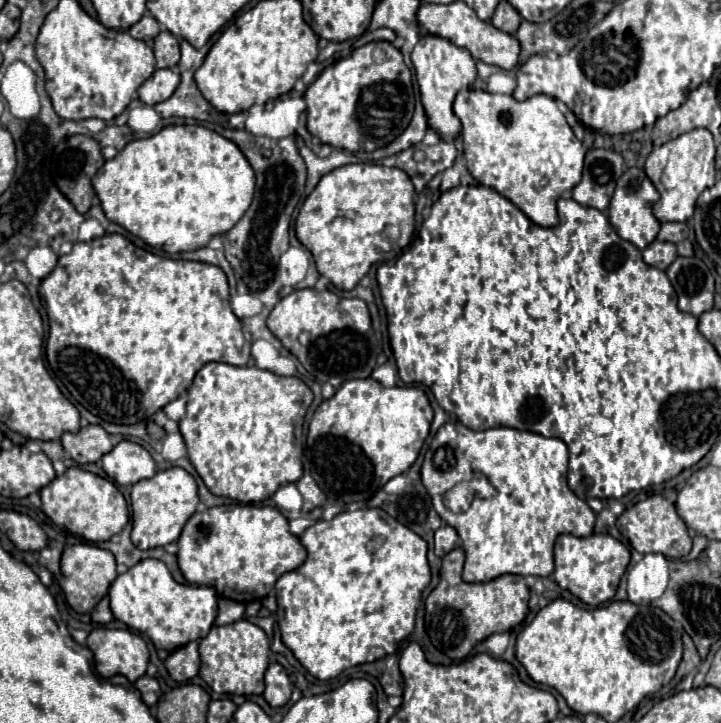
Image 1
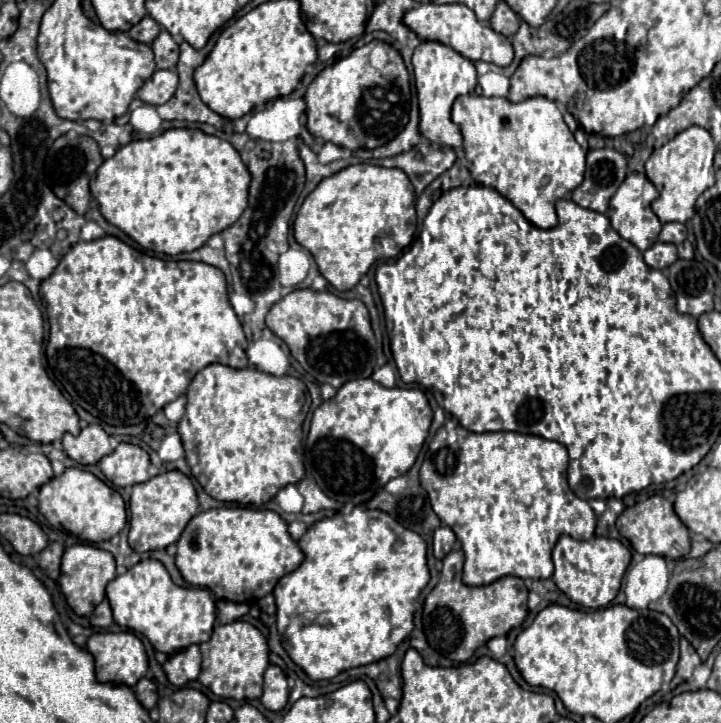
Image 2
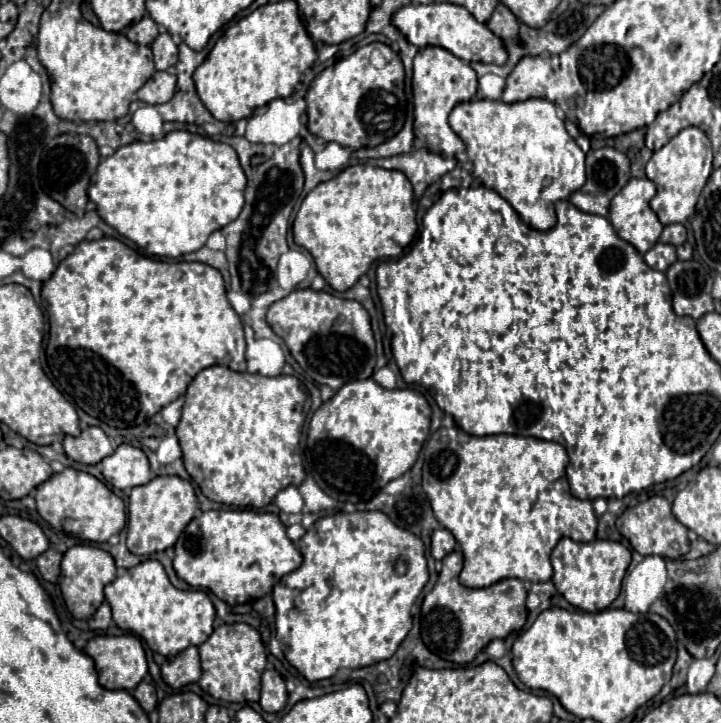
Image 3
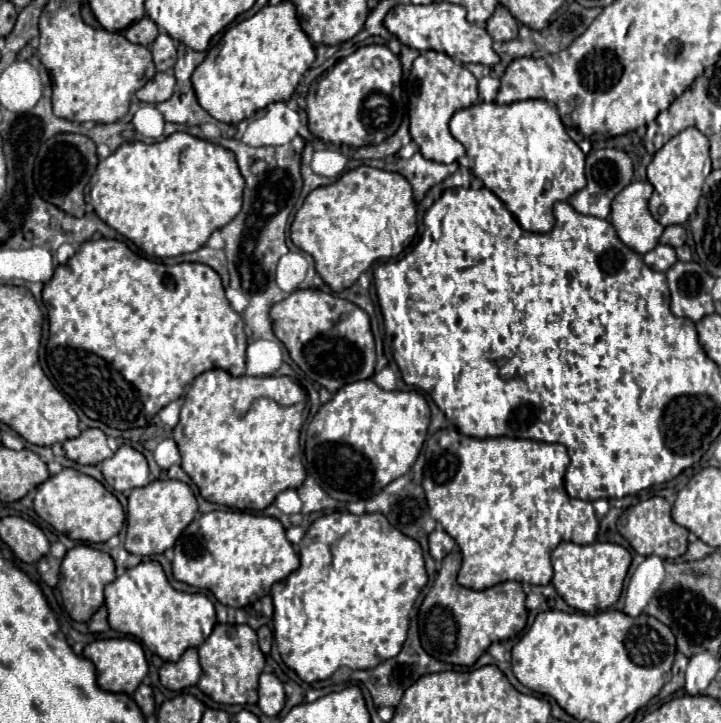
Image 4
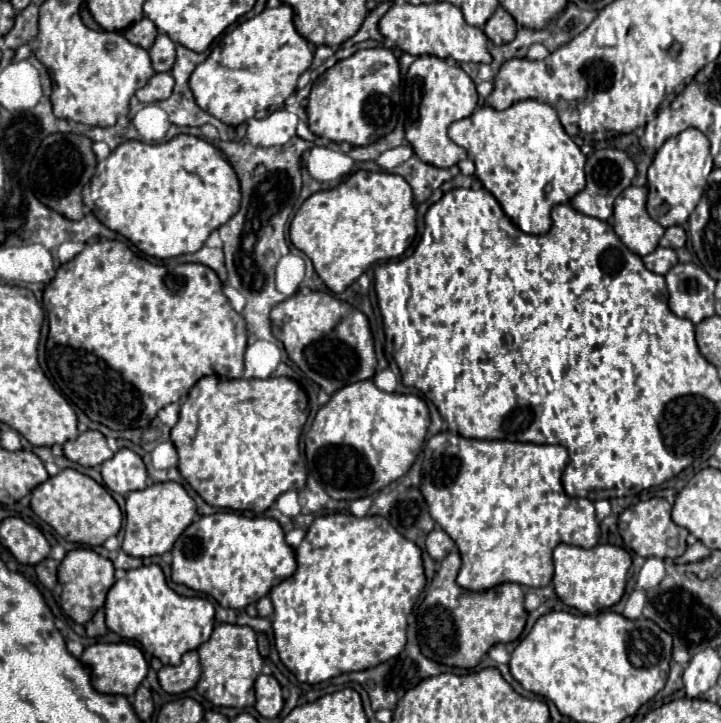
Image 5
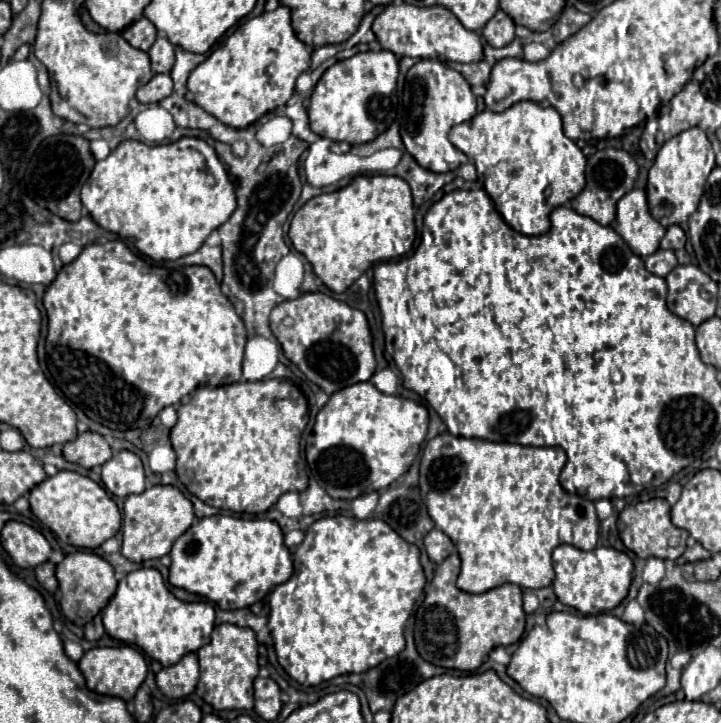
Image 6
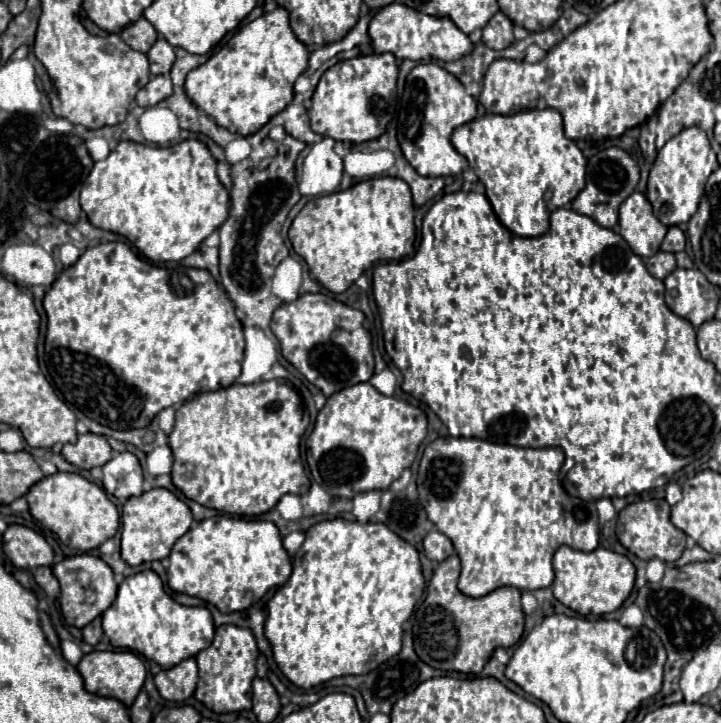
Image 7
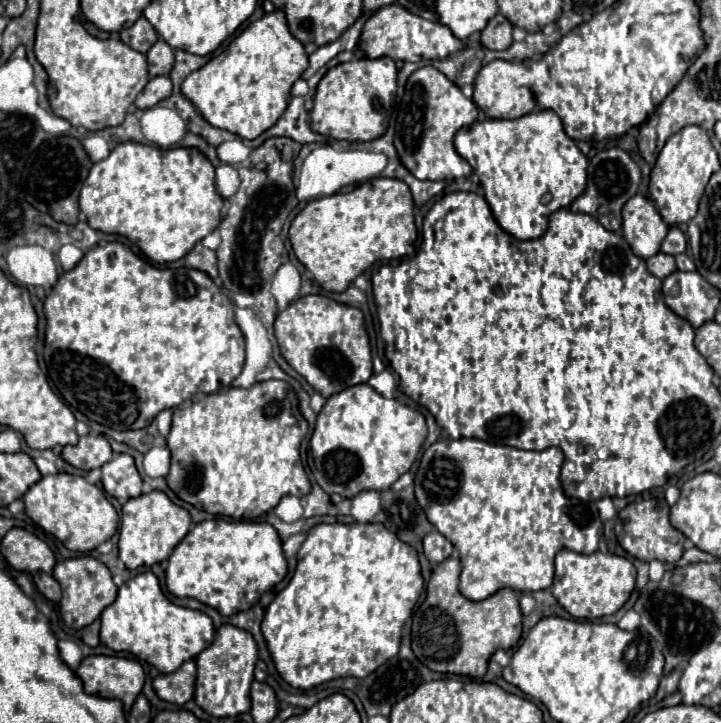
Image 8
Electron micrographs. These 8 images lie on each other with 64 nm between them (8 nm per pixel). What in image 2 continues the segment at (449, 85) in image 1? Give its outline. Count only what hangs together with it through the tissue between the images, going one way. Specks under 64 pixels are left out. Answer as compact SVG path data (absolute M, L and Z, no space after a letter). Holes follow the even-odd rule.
M424 40L418 44L414 56L414 78L416 78L416 92L420 104L420 130L422 136L430 142L438 142L442 148L462 148L462 132L458 124L452 122L450 112L452 104L458 96L470 94L476 88L476 68L474 64L452 50L446 44Z

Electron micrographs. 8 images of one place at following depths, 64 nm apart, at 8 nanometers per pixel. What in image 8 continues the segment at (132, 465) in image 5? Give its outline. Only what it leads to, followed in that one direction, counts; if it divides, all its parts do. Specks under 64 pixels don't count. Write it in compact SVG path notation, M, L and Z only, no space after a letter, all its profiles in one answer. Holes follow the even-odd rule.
M116 454L102 466L102 486L120 504L142 494L142 478L130 454Z

